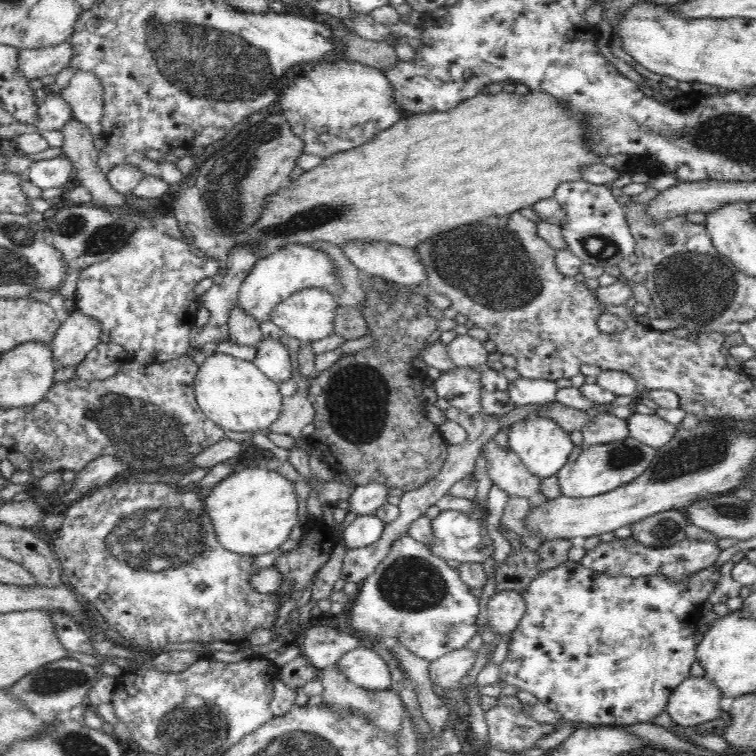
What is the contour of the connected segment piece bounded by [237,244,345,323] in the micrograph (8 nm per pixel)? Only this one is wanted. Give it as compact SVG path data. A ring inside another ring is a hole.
M290 244L283 250L262 257L254 263L252 270L241 284L237 302L240 309L244 309L248 315L261 323L271 319L274 308L280 302L285 302L299 290L312 287L330 291L336 300L345 292L329 255L308 245Z

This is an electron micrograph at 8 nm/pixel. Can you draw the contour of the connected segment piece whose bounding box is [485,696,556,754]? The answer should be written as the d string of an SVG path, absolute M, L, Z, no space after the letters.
M517 696L504 697L485 713L490 744L508 753L538 748L535 744L546 734L556 732L555 726L534 721L528 716L528 706Z

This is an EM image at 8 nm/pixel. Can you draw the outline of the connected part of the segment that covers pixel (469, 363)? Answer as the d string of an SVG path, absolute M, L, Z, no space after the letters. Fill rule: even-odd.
M456 335L456 338L447 344L447 353L455 366L475 367L487 362L488 352L482 341L470 335Z

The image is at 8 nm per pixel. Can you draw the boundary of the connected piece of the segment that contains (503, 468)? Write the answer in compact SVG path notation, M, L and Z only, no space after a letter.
M494 438L488 439L481 451L484 451L483 458L492 484L509 495L528 498L531 506L537 507L548 500L540 492L542 480L527 469L516 452L501 448Z

